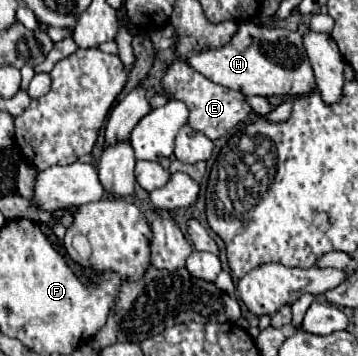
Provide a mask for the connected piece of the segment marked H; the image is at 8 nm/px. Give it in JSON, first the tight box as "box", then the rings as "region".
{"box":[185,21,315,95],"region":[[[245,21],[239,25],[237,33],[233,35],[233,39],[227,45],[215,47],[215,49],[201,49],[197,53],[193,53],[191,57],[187,57],[185,61],[189,63],[189,67],[193,67],[197,73],[205,75],[209,81],[229,87],[233,91],[243,91],[245,95],[307,95],[315,89],[315,75],[313,69],[309,65],[305,47],[303,47],[303,37],[305,33],[305,25],[299,25],[297,31],[287,31],[283,27],[269,27],[269,25],[255,25],[251,21]]]}

